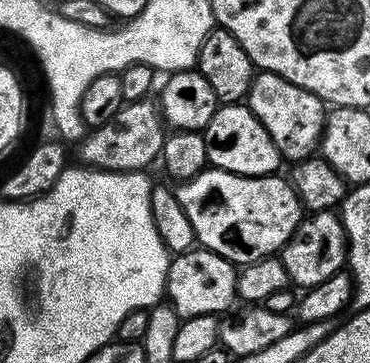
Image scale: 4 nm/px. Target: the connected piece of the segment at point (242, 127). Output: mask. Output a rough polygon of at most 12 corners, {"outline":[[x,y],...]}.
{"outline":[[245,104],[204,130],[206,160],[245,177],[277,174],[276,143]]}

